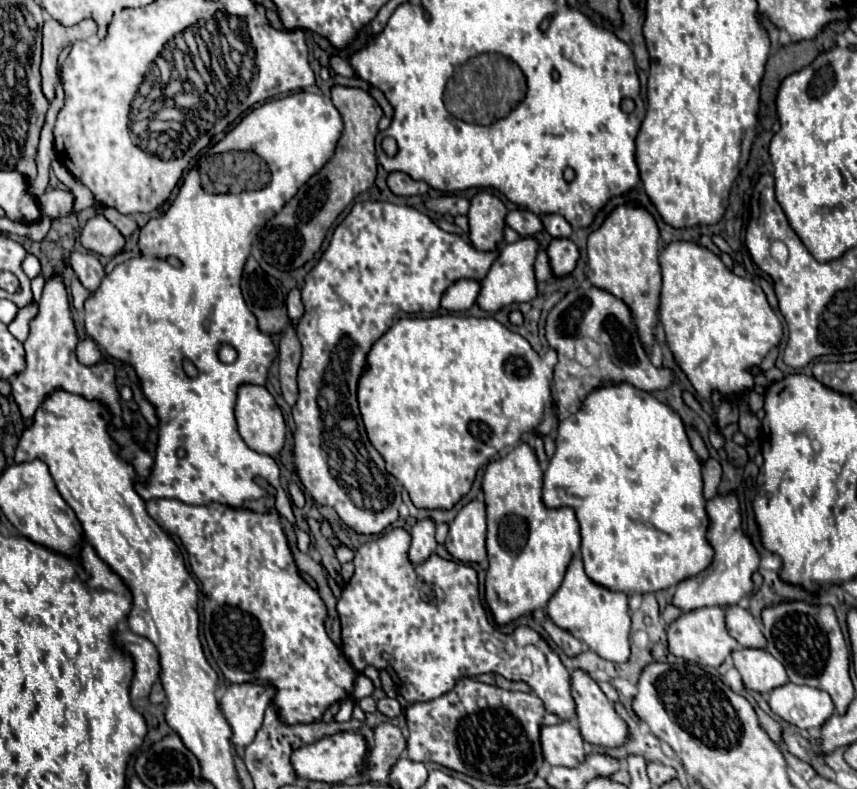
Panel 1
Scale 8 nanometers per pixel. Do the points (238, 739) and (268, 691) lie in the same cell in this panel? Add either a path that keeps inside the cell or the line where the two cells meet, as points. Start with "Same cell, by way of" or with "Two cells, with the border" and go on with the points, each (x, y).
Same cell, by way of (258, 716)

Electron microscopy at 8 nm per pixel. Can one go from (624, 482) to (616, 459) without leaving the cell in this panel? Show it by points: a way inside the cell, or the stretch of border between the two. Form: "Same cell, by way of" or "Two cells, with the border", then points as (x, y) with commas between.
Same cell, by way of (616, 471)

